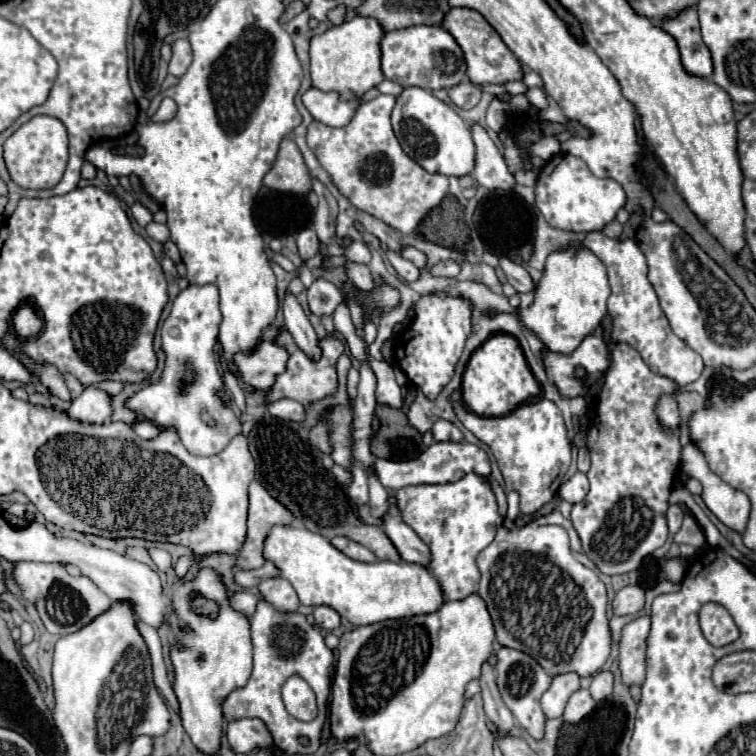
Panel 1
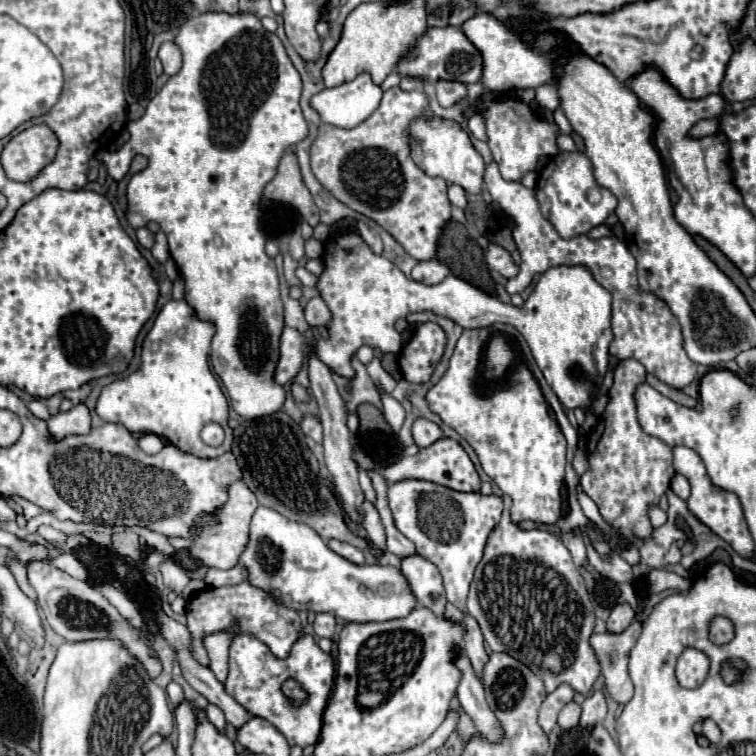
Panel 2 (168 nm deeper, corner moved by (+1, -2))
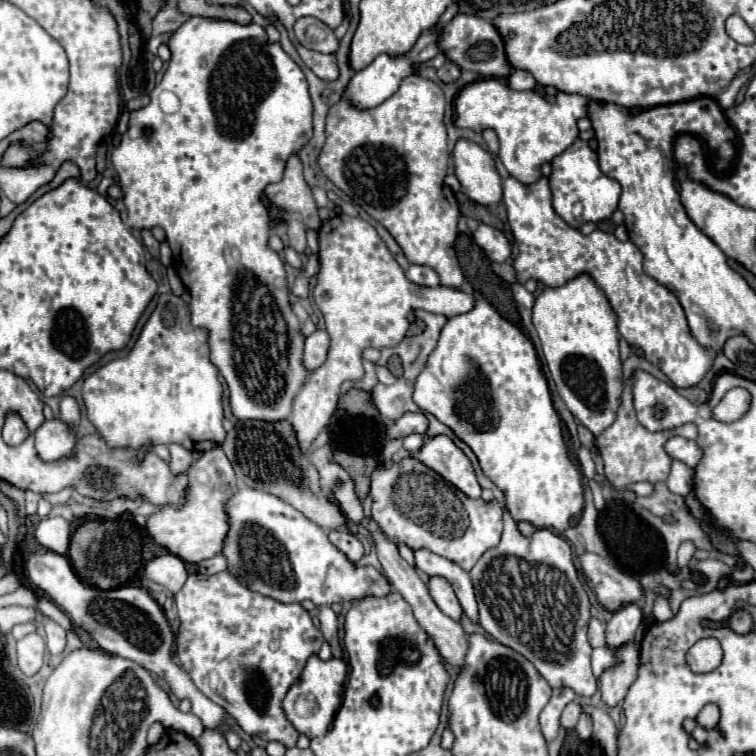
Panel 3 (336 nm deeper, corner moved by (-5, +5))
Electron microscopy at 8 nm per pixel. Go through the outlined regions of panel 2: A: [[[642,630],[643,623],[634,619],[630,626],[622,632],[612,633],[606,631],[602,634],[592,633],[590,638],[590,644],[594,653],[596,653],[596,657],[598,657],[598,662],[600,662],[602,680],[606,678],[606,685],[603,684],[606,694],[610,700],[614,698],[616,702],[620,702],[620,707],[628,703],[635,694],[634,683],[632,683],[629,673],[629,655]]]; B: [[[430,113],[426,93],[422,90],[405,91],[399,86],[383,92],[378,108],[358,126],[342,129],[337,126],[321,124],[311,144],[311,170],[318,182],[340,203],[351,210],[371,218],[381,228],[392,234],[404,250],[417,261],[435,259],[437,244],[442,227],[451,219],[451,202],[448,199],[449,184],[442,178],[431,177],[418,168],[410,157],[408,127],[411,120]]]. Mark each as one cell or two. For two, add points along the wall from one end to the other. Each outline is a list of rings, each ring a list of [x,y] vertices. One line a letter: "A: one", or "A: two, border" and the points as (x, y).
A: one
B: one

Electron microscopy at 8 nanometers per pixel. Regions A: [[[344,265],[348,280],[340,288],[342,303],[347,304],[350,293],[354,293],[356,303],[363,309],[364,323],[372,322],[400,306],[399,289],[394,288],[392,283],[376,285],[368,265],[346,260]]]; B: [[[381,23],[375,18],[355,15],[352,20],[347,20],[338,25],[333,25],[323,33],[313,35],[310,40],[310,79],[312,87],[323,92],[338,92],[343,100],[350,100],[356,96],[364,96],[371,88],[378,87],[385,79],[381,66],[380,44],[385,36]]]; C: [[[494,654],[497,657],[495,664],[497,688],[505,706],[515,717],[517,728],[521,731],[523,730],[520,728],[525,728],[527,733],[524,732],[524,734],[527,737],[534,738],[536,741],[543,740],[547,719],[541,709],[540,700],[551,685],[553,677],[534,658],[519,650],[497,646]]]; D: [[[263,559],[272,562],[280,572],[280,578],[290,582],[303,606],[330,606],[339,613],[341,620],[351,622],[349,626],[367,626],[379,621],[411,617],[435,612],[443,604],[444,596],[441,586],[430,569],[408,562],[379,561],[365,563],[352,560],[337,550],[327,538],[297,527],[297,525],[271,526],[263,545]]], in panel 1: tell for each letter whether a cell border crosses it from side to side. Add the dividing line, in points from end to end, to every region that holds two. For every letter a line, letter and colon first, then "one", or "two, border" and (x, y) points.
A: two, border (348, 280), (364, 290), (367, 290), (374, 283)
B: one
C: one
D: one

